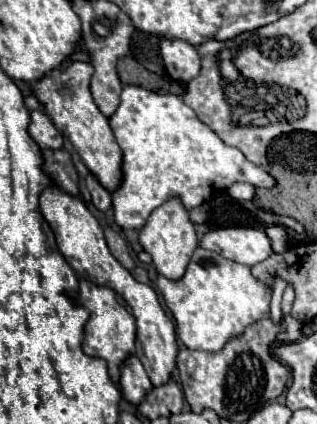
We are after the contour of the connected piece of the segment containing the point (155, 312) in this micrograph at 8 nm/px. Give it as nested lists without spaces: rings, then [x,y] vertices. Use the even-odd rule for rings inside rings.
[[[49,185],[43,189],[39,197],[39,209],[45,221],[51,225],[57,247],[65,261],[85,279],[93,281],[95,285],[107,285],[117,295],[121,295],[127,305],[131,307],[131,313],[135,317],[137,325],[137,339],[135,339],[135,355],[141,359],[149,379],[153,385],[163,385],[167,377],[175,369],[175,357],[177,357],[177,339],[175,339],[175,327],[171,319],[165,315],[157,293],[151,285],[139,283],[131,277],[131,273],[109,253],[103,229],[99,221],[93,217],[93,213],[83,205],[79,197],[73,197],[65,191],[61,191],[57,185]]]

